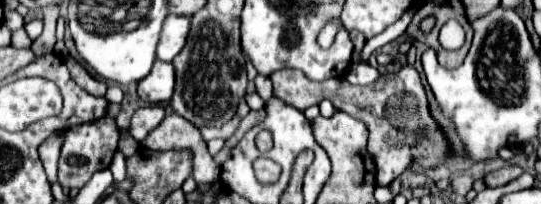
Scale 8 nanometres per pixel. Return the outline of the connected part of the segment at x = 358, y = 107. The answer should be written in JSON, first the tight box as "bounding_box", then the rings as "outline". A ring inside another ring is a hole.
{"bounding_box":[269,66,453,186],"outline":[[[403,66],[399,72],[381,74],[371,86],[353,86],[345,78],[311,82],[303,72],[291,68],[277,70],[269,78],[273,82],[273,94],[299,110],[319,104],[321,100],[331,100],[337,110],[347,112],[353,118],[361,118],[369,128],[367,152],[375,160],[375,180],[379,186],[389,186],[413,162],[427,170],[453,158],[447,136],[431,116],[421,76],[413,66]]]}

